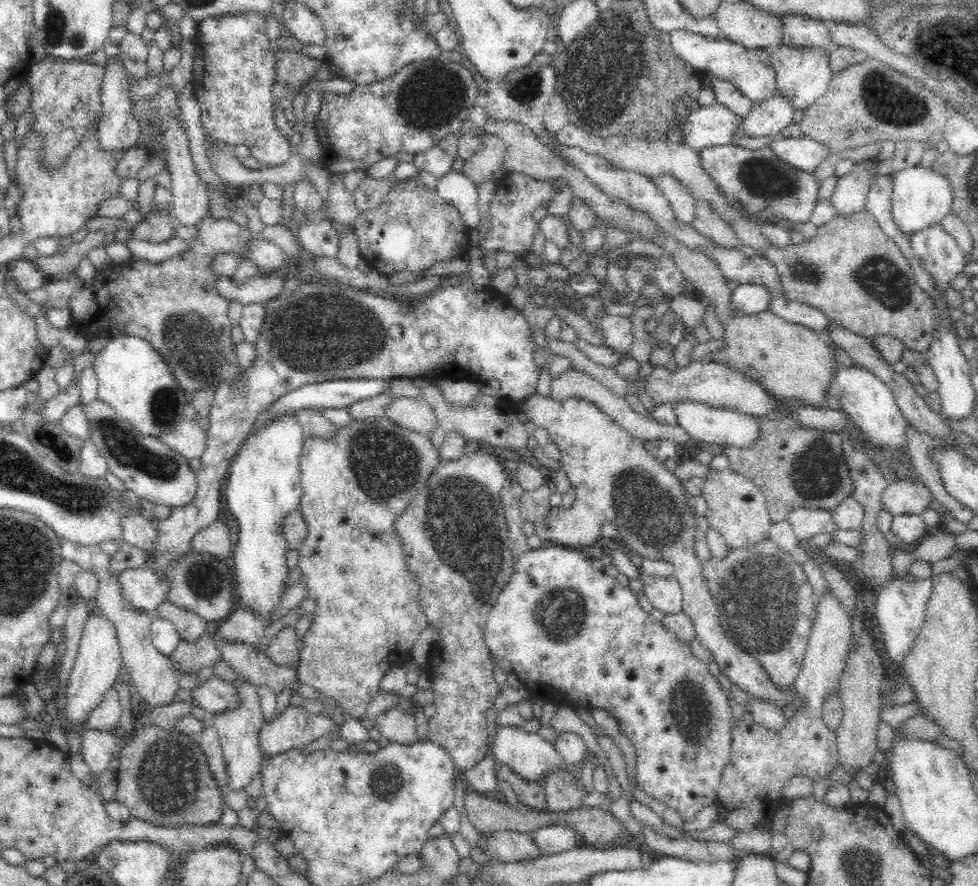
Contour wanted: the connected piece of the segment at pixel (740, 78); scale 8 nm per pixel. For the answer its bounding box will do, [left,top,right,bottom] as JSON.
[668,28,775,106]

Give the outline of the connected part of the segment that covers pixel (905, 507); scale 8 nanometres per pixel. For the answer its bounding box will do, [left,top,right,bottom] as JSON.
[882,470,934,517]

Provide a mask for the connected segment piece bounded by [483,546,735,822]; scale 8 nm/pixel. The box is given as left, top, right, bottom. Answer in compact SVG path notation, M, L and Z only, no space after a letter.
M558 546L540 548L539 550L529 549L522 556L516 558L514 572L498 596L494 608L488 616L483 633L483 639L493 657L508 660L512 664L512 671L532 696L555 707L570 707L575 710L604 708L616 718L620 734L626 736L636 749L634 750L634 780L636 780L637 788L650 798L673 808L684 822L692 821L697 812L710 805L714 800L722 772L731 756L733 741L732 727L735 719L732 717L728 703L728 693L722 690L718 679L710 674L708 665L692 653L689 643L681 641L672 631L660 624L659 620L654 620L641 608L629 586L622 586L616 578L595 570L585 555L575 552L573 549L562 550Z

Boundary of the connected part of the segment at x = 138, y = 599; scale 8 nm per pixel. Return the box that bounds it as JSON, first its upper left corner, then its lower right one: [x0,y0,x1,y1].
[117,567,170,613]

